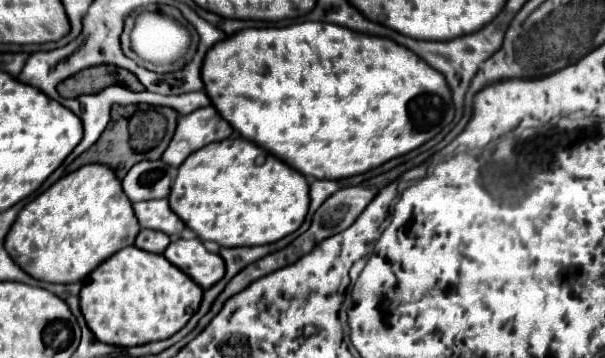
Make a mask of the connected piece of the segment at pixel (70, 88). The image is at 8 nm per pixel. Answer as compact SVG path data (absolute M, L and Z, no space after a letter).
M104 64L104 66L92 66L88 70L82 70L78 74L74 74L72 78L64 80L58 84L58 92L64 98L76 98L80 94L92 94L92 92L100 92L102 88L110 86L110 84L126 84L126 86L136 86L136 90L144 90L144 86L140 84L138 78L128 76L130 72Z

